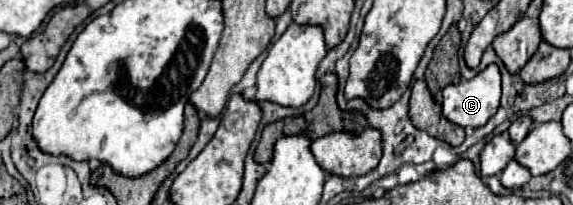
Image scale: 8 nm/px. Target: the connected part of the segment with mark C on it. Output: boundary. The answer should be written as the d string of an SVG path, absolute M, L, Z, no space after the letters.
M489 64L471 80L461 80L459 84L449 84L443 90L443 116L461 128L483 126L499 108L501 98L501 72L497 64Z

